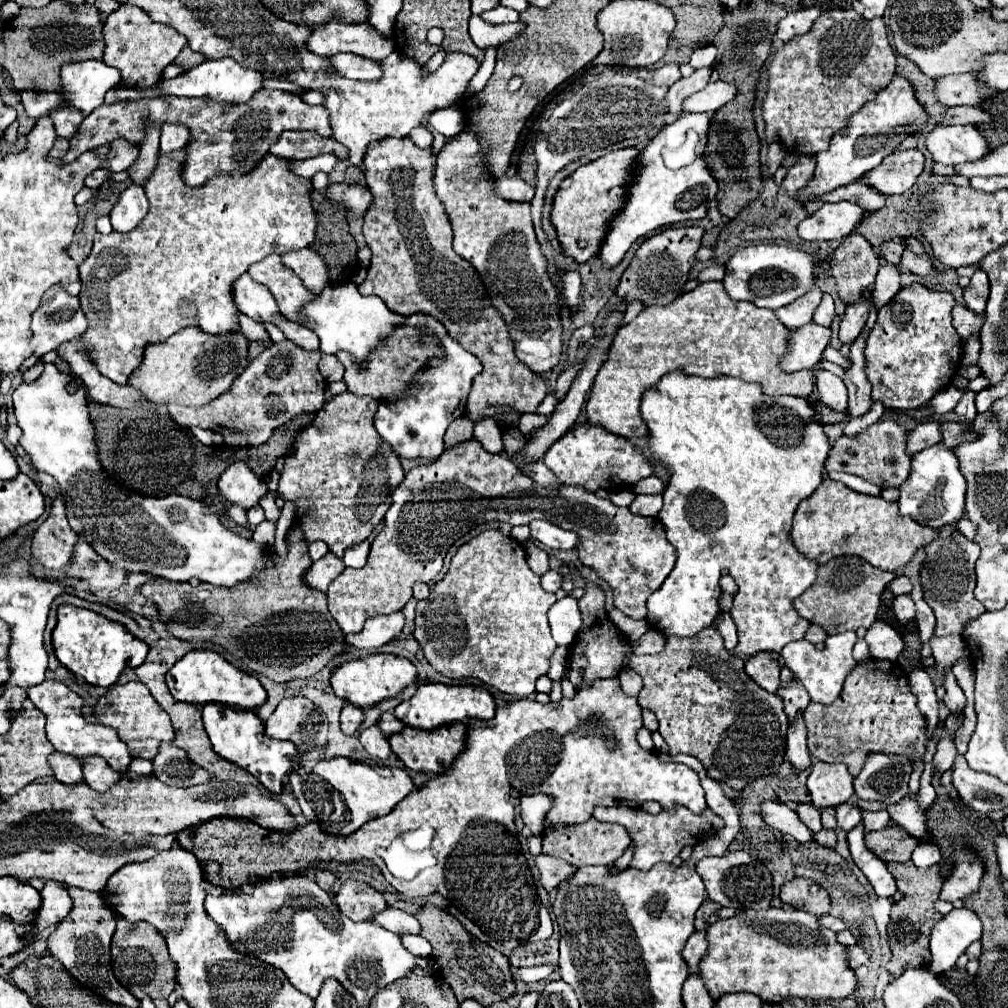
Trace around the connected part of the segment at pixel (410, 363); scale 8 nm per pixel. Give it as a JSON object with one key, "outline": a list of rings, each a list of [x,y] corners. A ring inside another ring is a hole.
{"outline":[[[402,327],[402,329],[394,331],[390,335],[390,339],[384,345],[380,345],[374,351],[374,355],[366,361],[364,371],[358,369],[358,365],[352,361],[352,357],[348,353],[338,353],[338,359],[342,361],[342,365],[346,367],[346,373],[348,373],[348,379],[344,379],[346,385],[348,385],[348,391],[352,391],[354,395],[370,395],[374,399],[384,399],[384,397],[390,397],[390,395],[404,393],[404,389],[412,381],[414,373],[426,365],[426,359],[440,353],[438,339],[428,337],[420,343],[418,335],[420,333],[410,329],[410,327]]]}

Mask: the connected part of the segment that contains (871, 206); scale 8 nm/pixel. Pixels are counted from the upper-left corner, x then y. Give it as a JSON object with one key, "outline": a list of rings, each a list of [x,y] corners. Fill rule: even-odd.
{"outline":[[[850,183],[844,187],[834,189],[832,193],[822,195],[822,201],[852,201],[856,205],[860,205],[866,213],[874,213],[878,209],[884,207],[884,195],[878,193],[874,187],[864,185],[864,183]]]}

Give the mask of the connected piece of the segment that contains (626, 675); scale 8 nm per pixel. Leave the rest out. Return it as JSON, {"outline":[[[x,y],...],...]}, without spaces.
{"outline":[[[624,669],[620,675],[620,685],[622,685],[622,691],[630,697],[638,697],[640,695],[640,689],[642,689],[642,677],[638,673],[634,673],[632,669]]]}

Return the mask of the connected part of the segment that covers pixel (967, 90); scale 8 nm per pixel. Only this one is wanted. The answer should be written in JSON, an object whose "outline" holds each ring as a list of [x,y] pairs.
{"outline":[[[946,75],[934,79],[932,93],[940,101],[940,105],[952,107],[952,105],[980,105],[984,97],[994,95],[988,89],[978,89],[974,75]]]}

